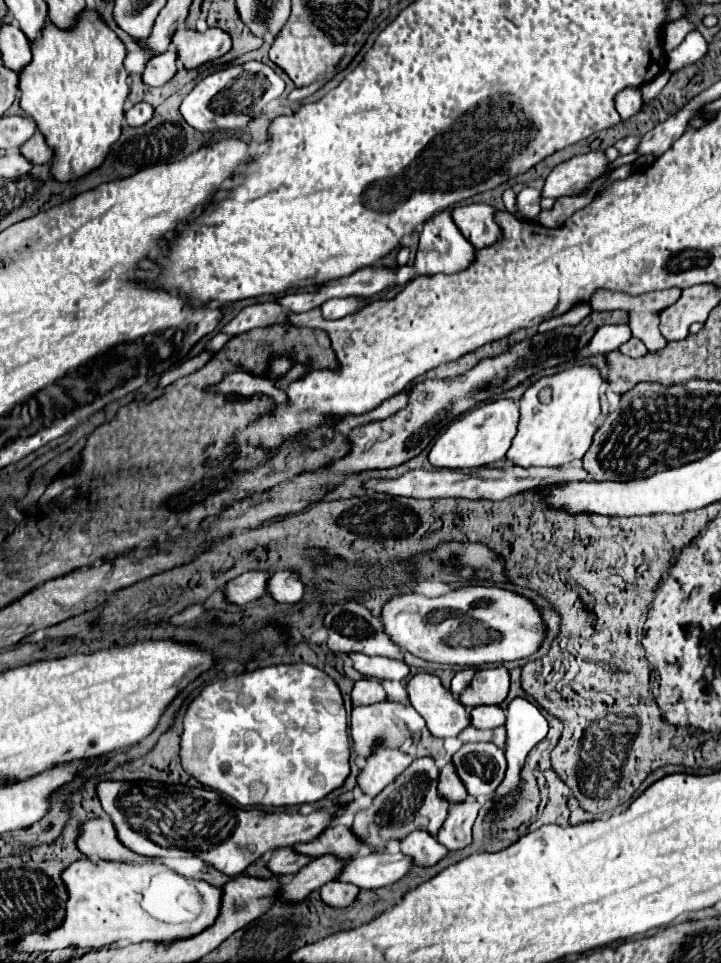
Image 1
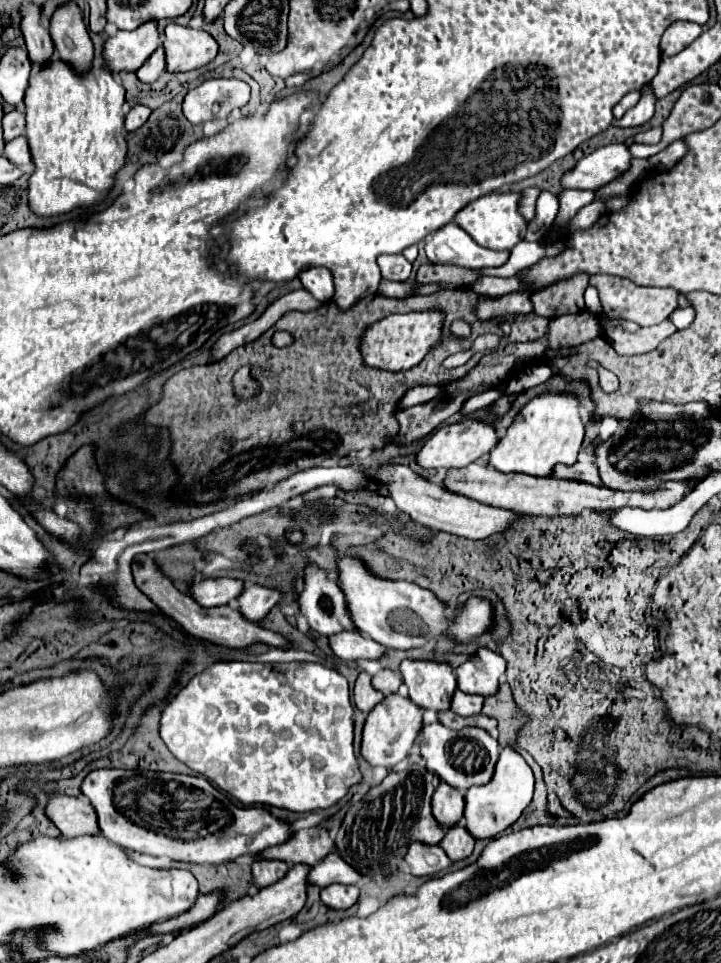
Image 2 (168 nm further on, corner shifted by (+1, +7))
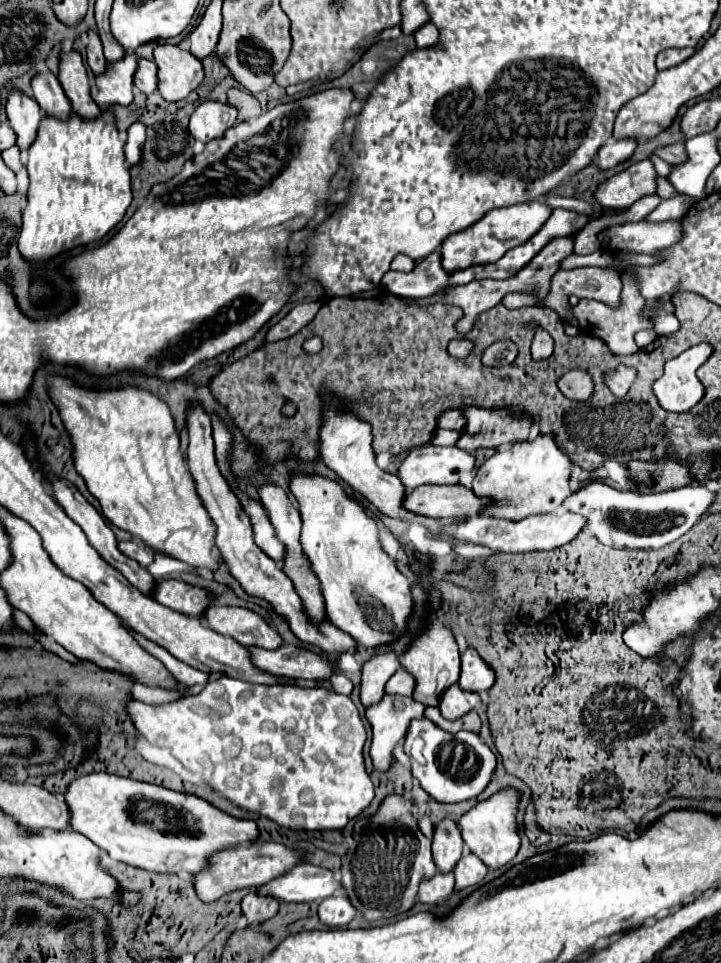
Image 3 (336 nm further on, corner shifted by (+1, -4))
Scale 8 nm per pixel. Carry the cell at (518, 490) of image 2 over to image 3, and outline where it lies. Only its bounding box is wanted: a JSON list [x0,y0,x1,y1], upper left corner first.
[403,485,489,517]

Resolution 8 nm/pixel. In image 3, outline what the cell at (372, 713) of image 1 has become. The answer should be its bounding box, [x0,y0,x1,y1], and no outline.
[361,651,401,707]

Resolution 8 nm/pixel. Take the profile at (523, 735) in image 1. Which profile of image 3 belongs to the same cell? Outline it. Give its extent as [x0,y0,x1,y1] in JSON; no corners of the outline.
[459,789,519,869]

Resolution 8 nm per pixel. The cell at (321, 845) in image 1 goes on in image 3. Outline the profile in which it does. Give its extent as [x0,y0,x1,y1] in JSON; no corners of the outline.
[193,843,301,903]

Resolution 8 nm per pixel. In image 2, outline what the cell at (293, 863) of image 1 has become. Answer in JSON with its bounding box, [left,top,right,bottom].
[253,858,289,888]

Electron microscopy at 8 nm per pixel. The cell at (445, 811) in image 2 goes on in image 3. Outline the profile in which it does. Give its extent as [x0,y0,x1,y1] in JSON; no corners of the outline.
[433,819,463,873]

